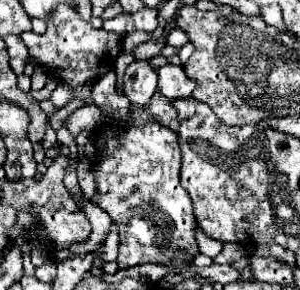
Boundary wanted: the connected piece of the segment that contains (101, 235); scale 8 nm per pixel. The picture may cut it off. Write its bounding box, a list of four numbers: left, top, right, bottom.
[73,196,111,254]

